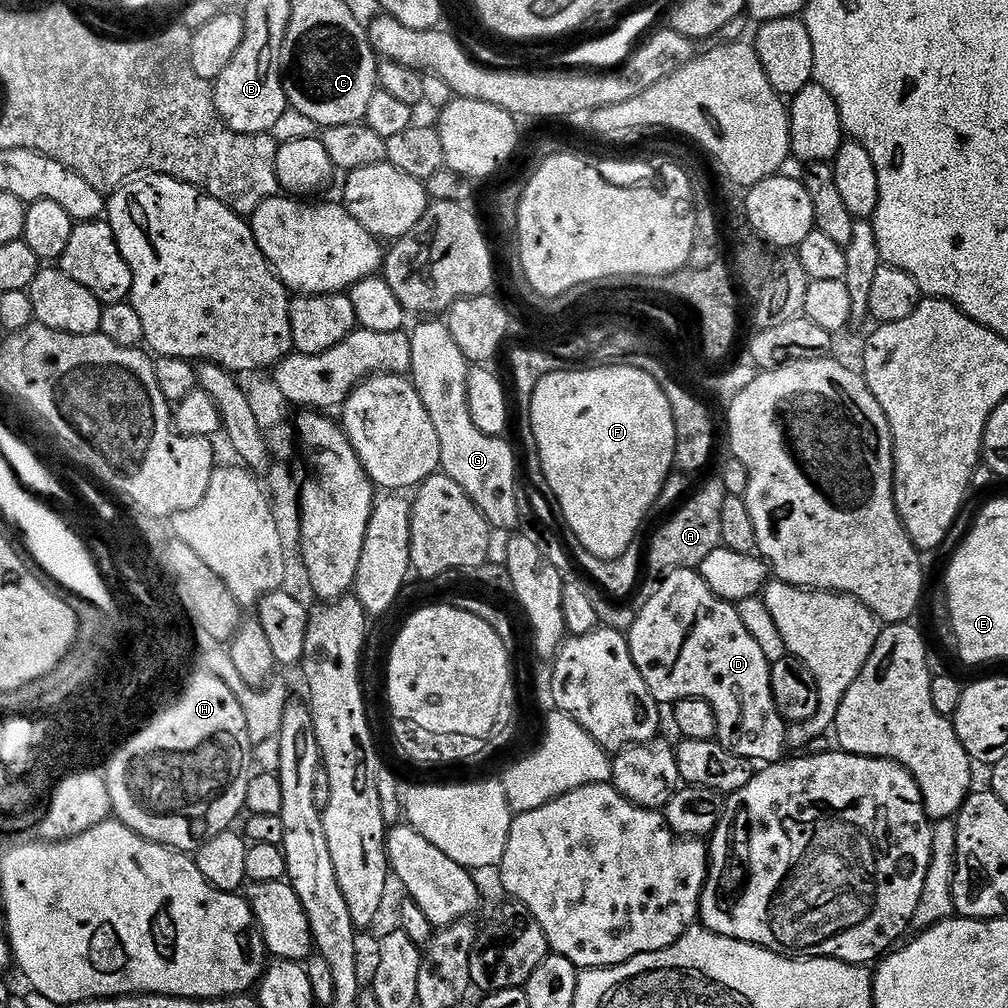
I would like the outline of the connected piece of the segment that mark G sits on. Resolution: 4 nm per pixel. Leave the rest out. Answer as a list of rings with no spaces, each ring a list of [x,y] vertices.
[[[447,323],[420,324],[412,336],[412,372],[411,379],[420,391],[422,402],[426,404],[428,413],[432,416],[434,430],[440,443],[440,462],[443,475],[458,482],[471,494],[476,503],[488,518],[489,524],[504,528],[512,528],[520,520],[520,468],[516,465],[516,452],[507,444],[507,439],[498,436],[487,436],[474,426],[474,418],[470,418],[466,382],[470,361],[462,349],[456,345],[452,331]]]

